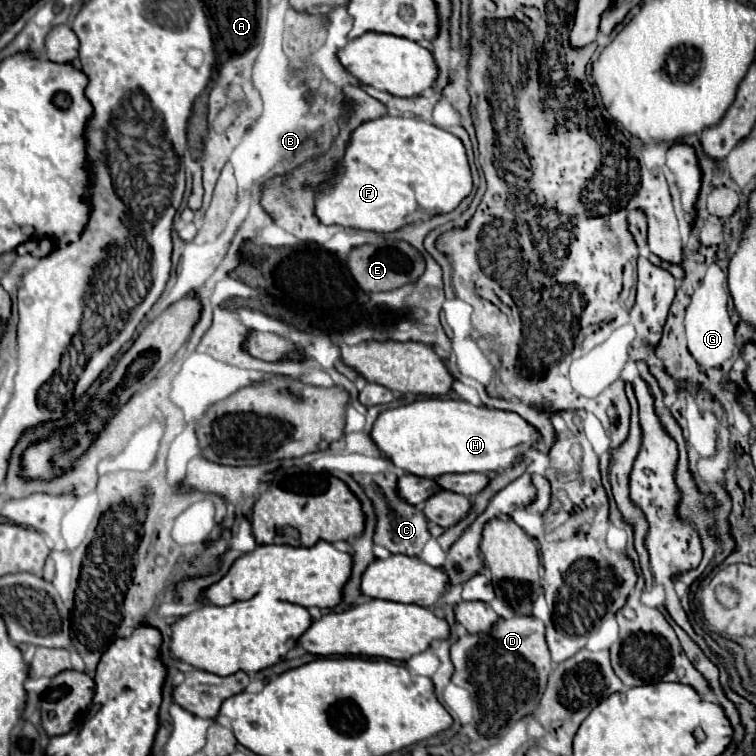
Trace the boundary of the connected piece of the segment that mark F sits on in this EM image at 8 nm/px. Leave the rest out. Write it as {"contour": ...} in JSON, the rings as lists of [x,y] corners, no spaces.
{"contour":[[[381,117],[381,119],[375,119],[375,121],[367,121],[363,123],[355,133],[353,133],[353,141],[345,153],[345,165],[343,165],[343,171],[341,175],[331,181],[331,183],[323,183],[321,187],[321,193],[317,197],[317,203],[315,203],[315,209],[317,209],[317,217],[325,223],[325,225],[341,225],[341,227],[355,227],[355,229],[365,229],[365,231],[375,231],[375,233],[391,233],[391,231],[397,231],[409,223],[415,223],[415,221],[427,221],[427,219],[433,219],[435,215],[441,215],[441,213],[451,213],[453,209],[459,207],[459,203],[473,191],[473,177],[471,177],[471,167],[469,167],[469,161],[467,161],[467,153],[465,153],[465,145],[459,137],[455,137],[453,133],[441,129],[441,127],[435,127],[433,123],[427,123],[423,119],[415,119],[415,117]]]}

